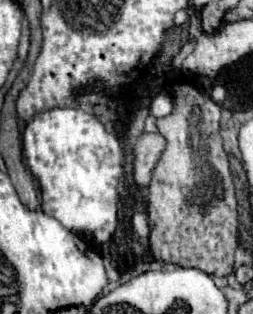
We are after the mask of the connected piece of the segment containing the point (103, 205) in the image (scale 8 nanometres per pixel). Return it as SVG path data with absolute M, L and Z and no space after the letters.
M50 108L50 110L44 110L44 112L36 112L24 126L22 130L22 152L24 152L24 158L26 158L26 164L30 168L30 172L34 174L34 178L40 182L40 190L42 190L42 210L48 214L48 216L54 216L66 230L72 230L72 232L90 232L98 242L106 242L114 228L116 228L116 204L118 204L118 182L120 182L120 176L122 176L122 144L118 140L118 136L114 132L108 132L104 128L104 124L100 122L100 118L96 114L90 114L90 112L84 112L84 110L78 110L78 108Z

